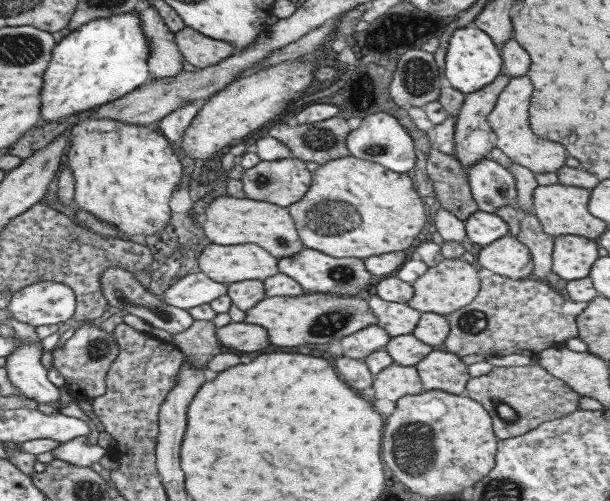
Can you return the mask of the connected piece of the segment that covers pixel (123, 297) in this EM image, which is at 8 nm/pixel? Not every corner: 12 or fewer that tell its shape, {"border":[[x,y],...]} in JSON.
{"border":[[120,266],[100,272],[107,305],[170,334],[193,322]]}

